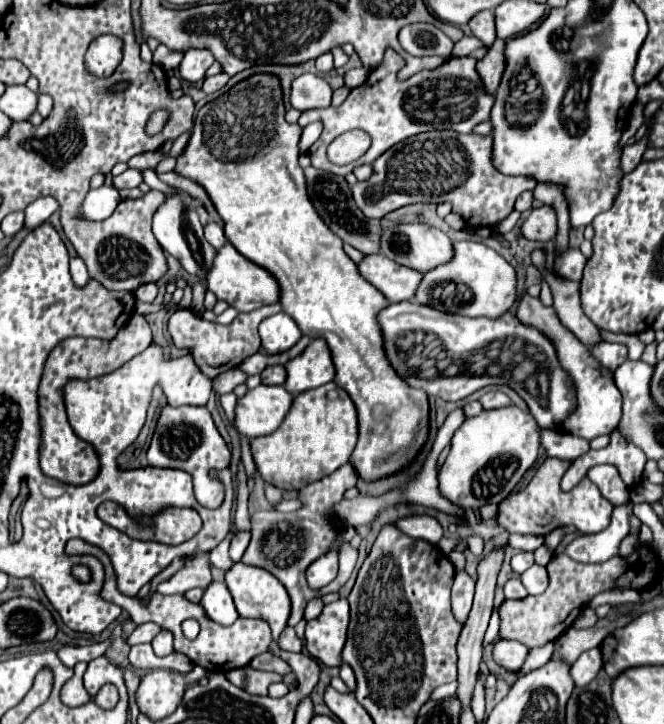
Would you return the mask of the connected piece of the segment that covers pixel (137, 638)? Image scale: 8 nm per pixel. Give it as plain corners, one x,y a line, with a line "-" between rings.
145,622
145,624
141,624
141,626
137,626
135,628
135,632
129,636
129,644
133,646
133,644
141,644
141,642
151,642
157,634
161,632
161,626
159,624
155,624
155,622

